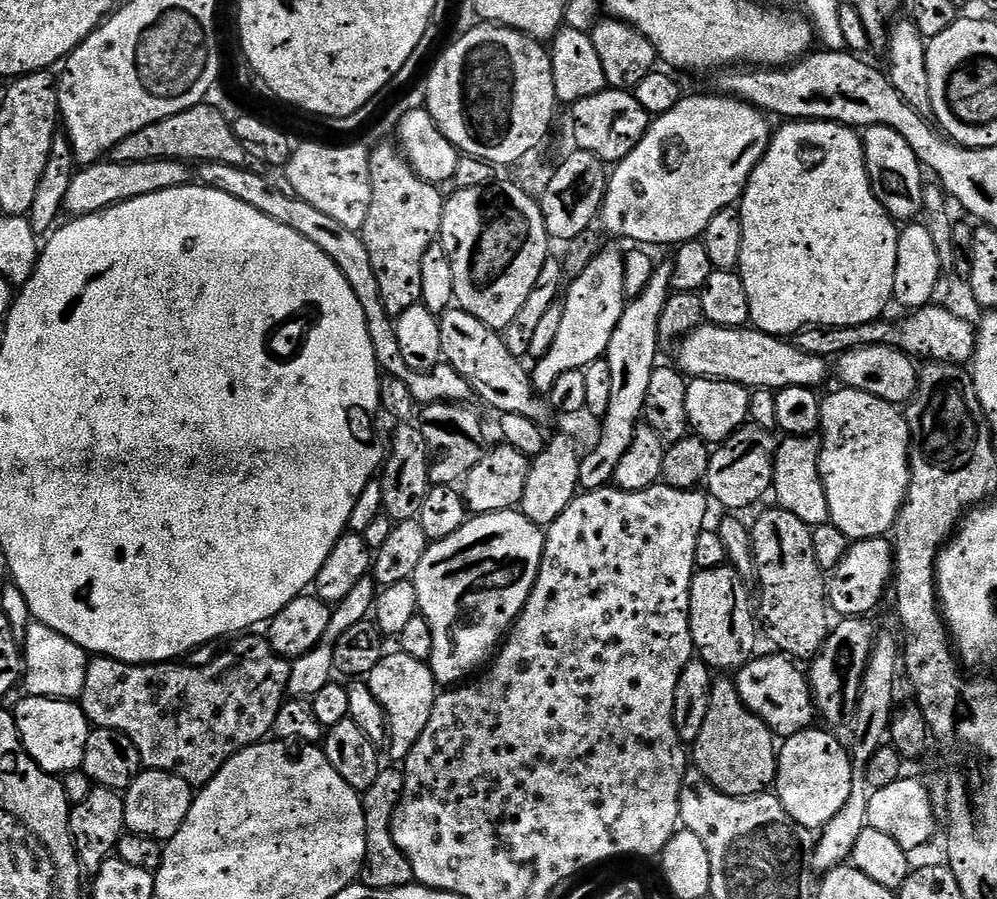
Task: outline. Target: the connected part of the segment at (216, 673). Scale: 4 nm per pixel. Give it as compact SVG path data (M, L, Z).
M244 634L233 639L228 649L221 651L210 662L201 668L193 668L187 662L165 662L162 664L123 664L121 660L115 660L109 656L97 656L89 659L86 670L86 686L82 686L82 694L79 698L80 709L86 714L89 725L92 728L105 728L106 730L118 730L138 746L141 765L145 769L153 772L169 772L178 778L182 778L187 784L193 786L203 786L209 784L222 770L222 766L234 754L238 754L243 748L248 748L251 744L261 743L271 733L274 726L274 718L278 718L278 710L284 705L288 696L288 679L290 678L291 663L285 657L279 656L270 646L270 642L263 635Z

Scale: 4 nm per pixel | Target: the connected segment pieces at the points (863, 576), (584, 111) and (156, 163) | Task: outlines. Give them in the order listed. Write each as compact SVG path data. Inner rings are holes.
M875 536L869 540L858 540L849 543L848 553L838 562L838 566L831 569L827 577L828 603L833 613L837 612L840 618L864 618L880 604L880 599L884 596L884 591L889 591L890 585L894 580L894 549L887 539L883 536Z
M608 88L594 94L594 98L582 98L582 102L571 105L570 112L572 112L572 136L576 139L575 147L579 151L594 154L609 166L615 166L628 157L630 150L634 150L634 146L638 146L638 142L642 142L650 123L648 112L642 110L635 95L631 91L618 88Z
M109 159L81 167L76 177L70 182L70 190L66 193L65 209L73 217L89 216L100 212L103 208L112 208L134 198L142 198L146 194L154 194L171 188L182 188L189 183L189 165L183 160L151 160L150 162L130 162L119 164Z

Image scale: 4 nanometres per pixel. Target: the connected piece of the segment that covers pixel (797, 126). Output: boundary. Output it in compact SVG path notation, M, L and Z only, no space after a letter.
M793 120L784 122L779 129L773 131L771 140L768 141L768 149L764 157L758 162L758 166L750 174L748 185L744 188L744 194L738 201L740 217L742 218L742 258L740 259L740 267L738 269L742 278L742 286L746 286L746 298L750 298L750 324L757 332L765 332L767 336L779 336L781 338L791 337L797 332L801 332L803 328L811 328L819 326L822 328L857 328L860 324L871 324L874 320L879 320L885 314L888 303L891 305L894 300L894 270L898 266L898 242L900 241L901 229L898 227L897 221L882 206L882 202L878 202L878 198L872 189L872 183L868 177L866 170L866 162L864 161L864 142L861 133L855 128L848 128L845 124L835 124L829 120Z

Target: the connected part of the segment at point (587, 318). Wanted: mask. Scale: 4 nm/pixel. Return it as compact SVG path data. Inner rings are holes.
M619 251L600 252L581 270L580 277L572 285L567 285L562 300L564 313L558 326L558 338L554 338L554 346L550 346L548 353L535 361L536 369L533 367L530 372L532 386L537 392L547 394L551 392L554 382L562 378L562 374L586 369L595 360L605 359L610 338L624 313L626 297L622 286L623 273L624 258Z

